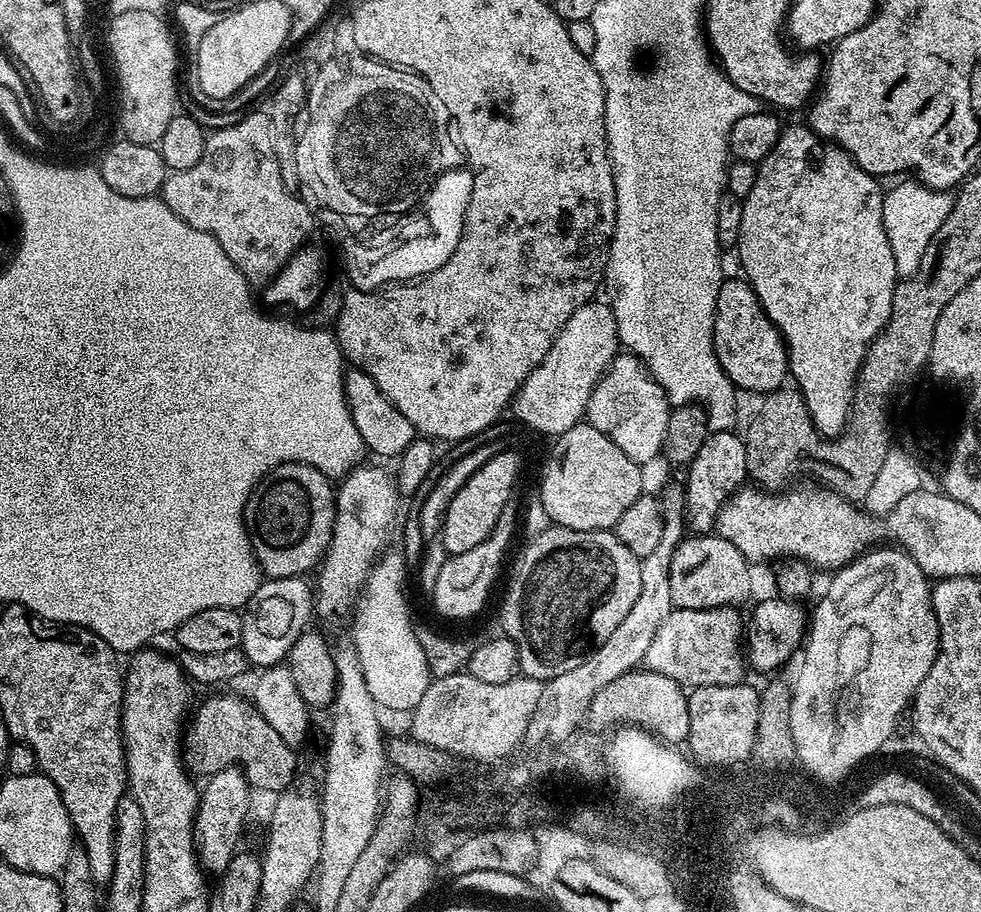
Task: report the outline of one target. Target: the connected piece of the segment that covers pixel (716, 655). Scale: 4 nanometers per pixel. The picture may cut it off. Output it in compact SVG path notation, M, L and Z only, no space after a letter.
M736 606L673 610L654 634L644 656L643 667L647 671L674 678L674 682L689 689L741 683L746 673L746 652L742 647L746 620L743 615L740 617L740 611Z

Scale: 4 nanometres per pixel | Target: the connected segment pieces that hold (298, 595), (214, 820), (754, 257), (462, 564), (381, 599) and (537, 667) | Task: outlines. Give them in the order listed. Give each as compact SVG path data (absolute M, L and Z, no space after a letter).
M304 576L290 578L265 579L254 590L254 594L242 609L242 638L240 648L243 649L249 665L263 670L283 665L288 659L288 651L294 646L296 639L309 627L308 619L314 616L314 588L307 584Z
M235 766L213 772L203 784L196 801L196 821L192 827L195 851L205 873L221 874L238 852L236 843L240 840L240 827L248 816L250 785L244 773Z
M803 123L796 124L793 128L785 127L780 133L780 141L774 145L770 150L770 154L766 154L766 158L760 161L756 169L756 181L754 182L754 190L750 190L750 194L743 197L744 209L742 210L742 226L740 227L740 242L738 245L738 253L740 252L740 264L744 267L742 272L743 279L748 281L748 285L756 292L758 302L764 308L764 313L774 322L774 326L779 330L780 335L784 337L784 342L788 346L788 371L791 379L794 381L795 387L798 389L801 396L804 397L810 418L814 422L814 426L820 432L820 435L825 438L835 438L844 431L849 416L852 415L852 399L856 393L856 376L860 373L862 362L866 358L868 348L872 345L872 340L882 331L888 324L888 319L892 314L892 299L894 298L894 290L898 283L896 275L896 267L894 266L894 253L890 250L890 238L886 238L886 226L882 222L882 206L884 205L884 192L880 188L881 181L877 177L871 176L866 170L862 170L862 166L858 166L854 162L854 158L849 152L844 152L837 145L832 143L831 140L823 140L820 135L813 132L811 128L805 126Z
M504 507L494 530L490 530L490 538L486 542L478 542L474 550L466 550L466 554L449 556L442 570L438 570L438 582L430 590L432 604L444 616L452 620L468 620L476 616L484 608L488 595L492 592L492 583L500 572L500 563L504 560L504 551L510 548L513 540L508 532L517 535L518 528L512 525L512 508Z
M385 551L372 565L364 591L354 605L356 621L352 624L350 643L356 647L365 684L373 701L381 709L408 714L418 706L418 702L422 702L422 694L426 694L434 677L422 645L415 637L414 619L408 613L408 600L404 597L404 553L392 551Z
M548 526L545 532L540 532L528 544L528 549L520 556L516 564L516 573L512 576L512 585L508 588L508 597L504 600L504 622L505 636L516 644L516 659L521 673L535 680L545 682L554 679L558 674L565 674L566 671L574 669L574 666L582 664L583 660L596 648L601 647L606 638L622 624L626 614L638 599L638 592L641 589L642 570L640 569L641 557L630 554L622 542L618 542L615 531L605 530L602 532L583 532L582 530L570 530L569 528L557 528Z

